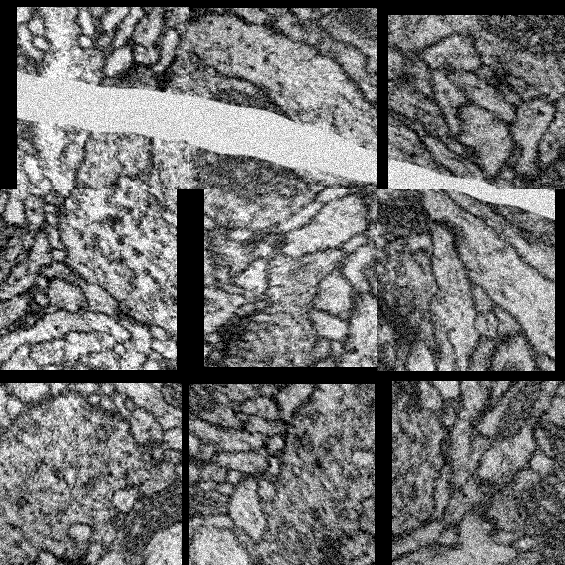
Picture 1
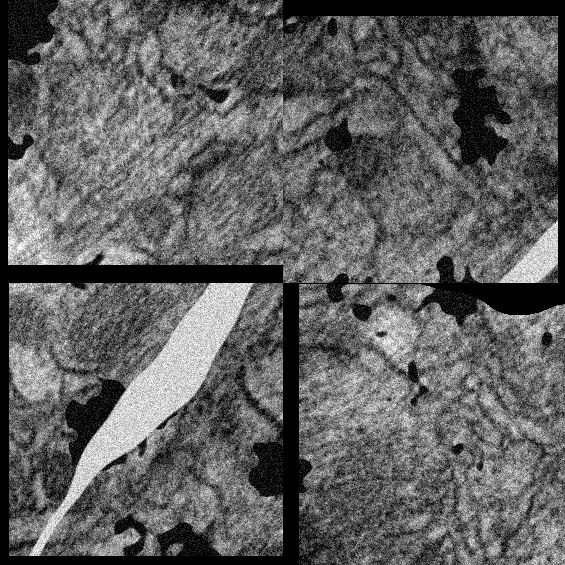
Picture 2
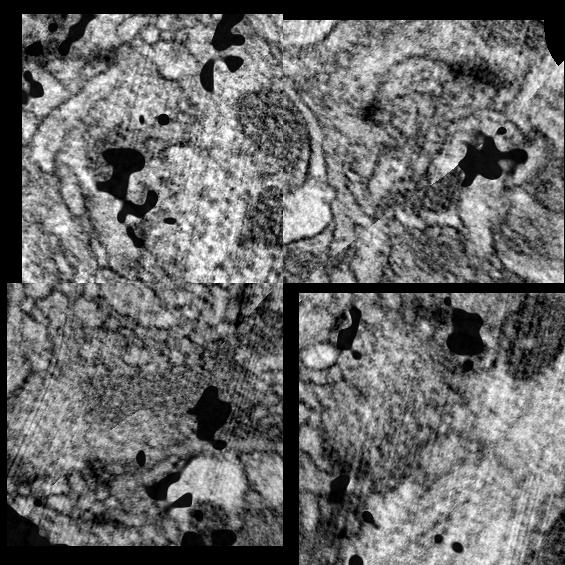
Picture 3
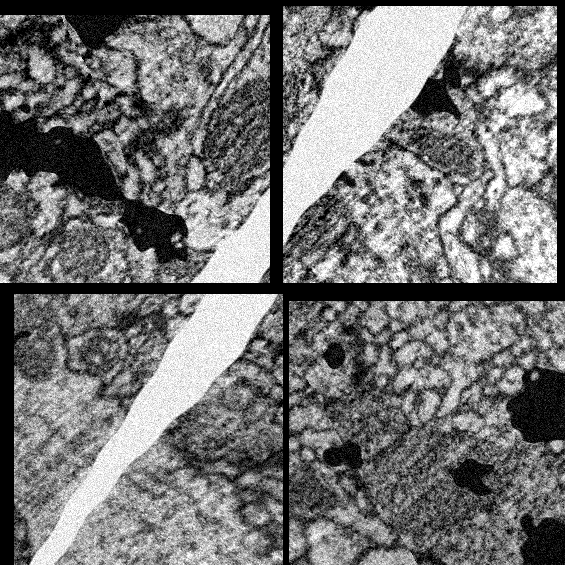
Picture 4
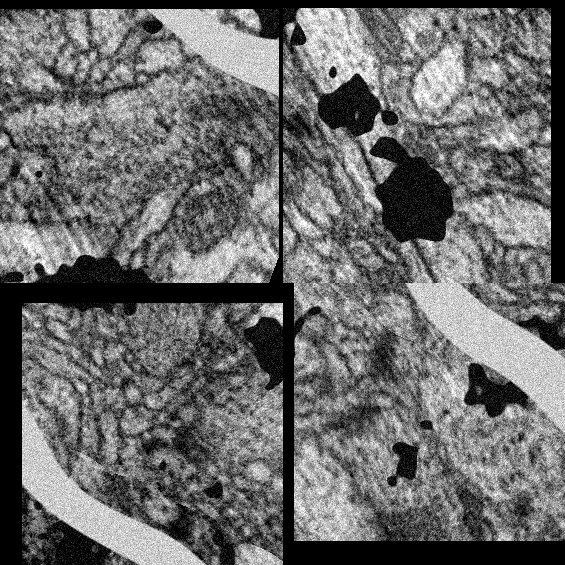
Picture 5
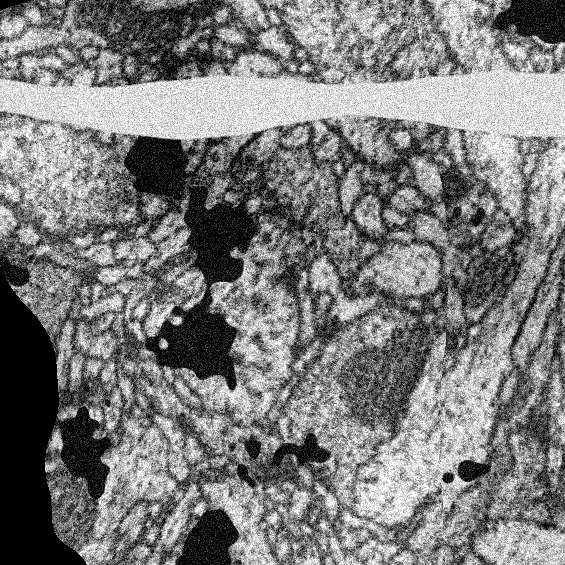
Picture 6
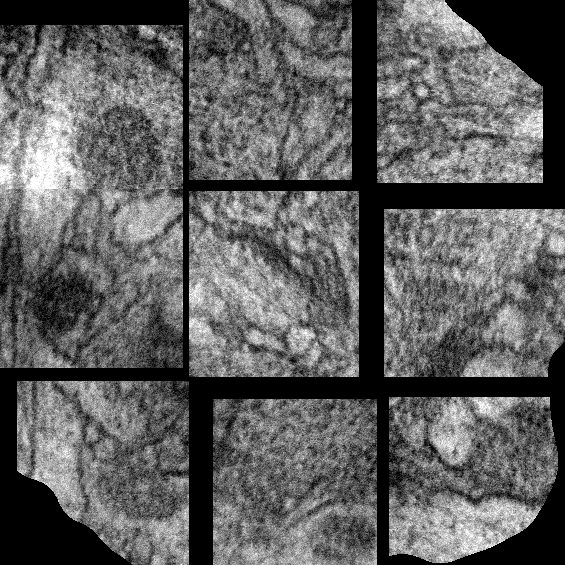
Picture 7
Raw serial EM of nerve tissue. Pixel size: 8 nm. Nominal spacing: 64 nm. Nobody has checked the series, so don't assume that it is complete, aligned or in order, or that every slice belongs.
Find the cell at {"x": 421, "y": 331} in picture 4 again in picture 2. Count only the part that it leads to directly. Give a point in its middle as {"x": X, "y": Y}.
{"x": 510, "y": 514}

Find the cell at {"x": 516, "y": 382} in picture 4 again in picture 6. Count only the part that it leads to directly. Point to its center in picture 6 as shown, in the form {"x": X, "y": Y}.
{"x": 102, "y": 254}

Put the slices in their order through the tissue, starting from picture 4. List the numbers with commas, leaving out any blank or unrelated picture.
4, 3, 2, 7, 1, 6, 5

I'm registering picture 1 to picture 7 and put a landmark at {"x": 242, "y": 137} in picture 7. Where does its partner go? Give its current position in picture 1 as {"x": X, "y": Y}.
{"x": 135, "y": 266}

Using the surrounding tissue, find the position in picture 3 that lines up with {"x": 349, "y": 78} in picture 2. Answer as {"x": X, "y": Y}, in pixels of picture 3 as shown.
{"x": 34, "y": 164}

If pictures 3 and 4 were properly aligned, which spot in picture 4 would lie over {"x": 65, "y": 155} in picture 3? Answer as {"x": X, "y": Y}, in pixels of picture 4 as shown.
{"x": 495, "y": 168}

